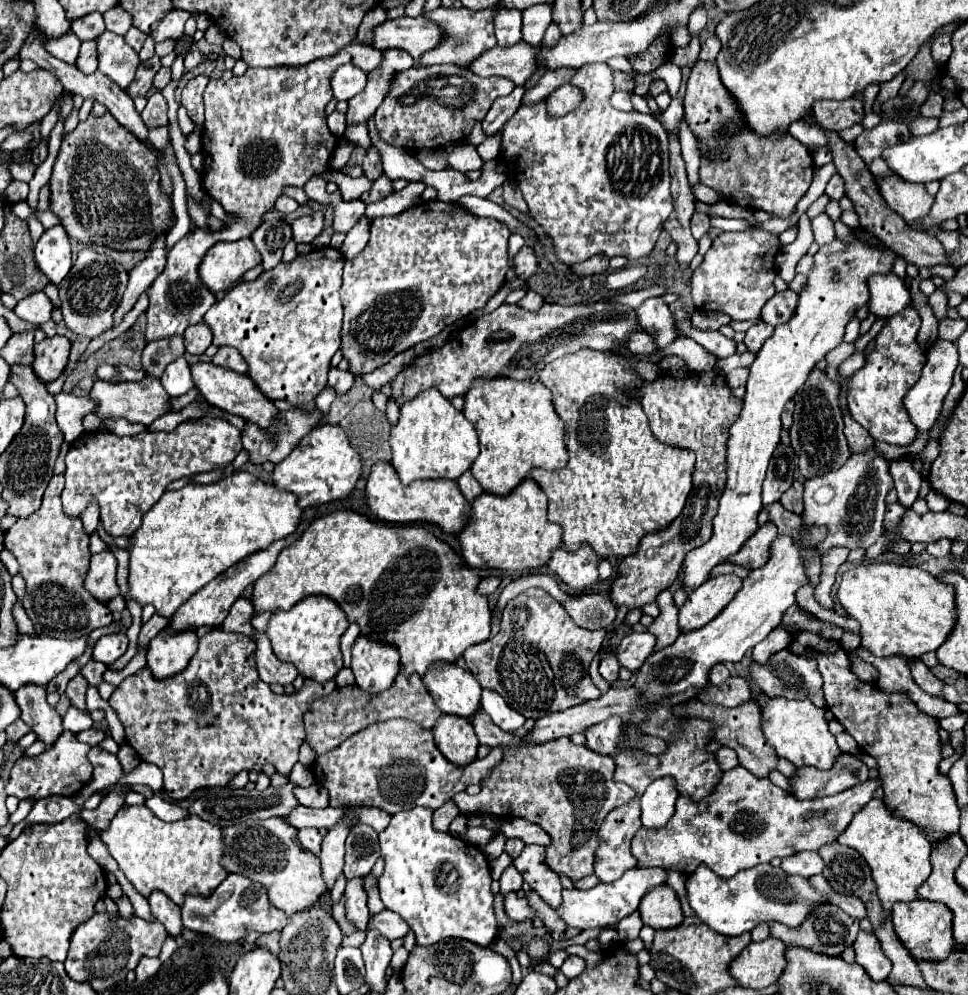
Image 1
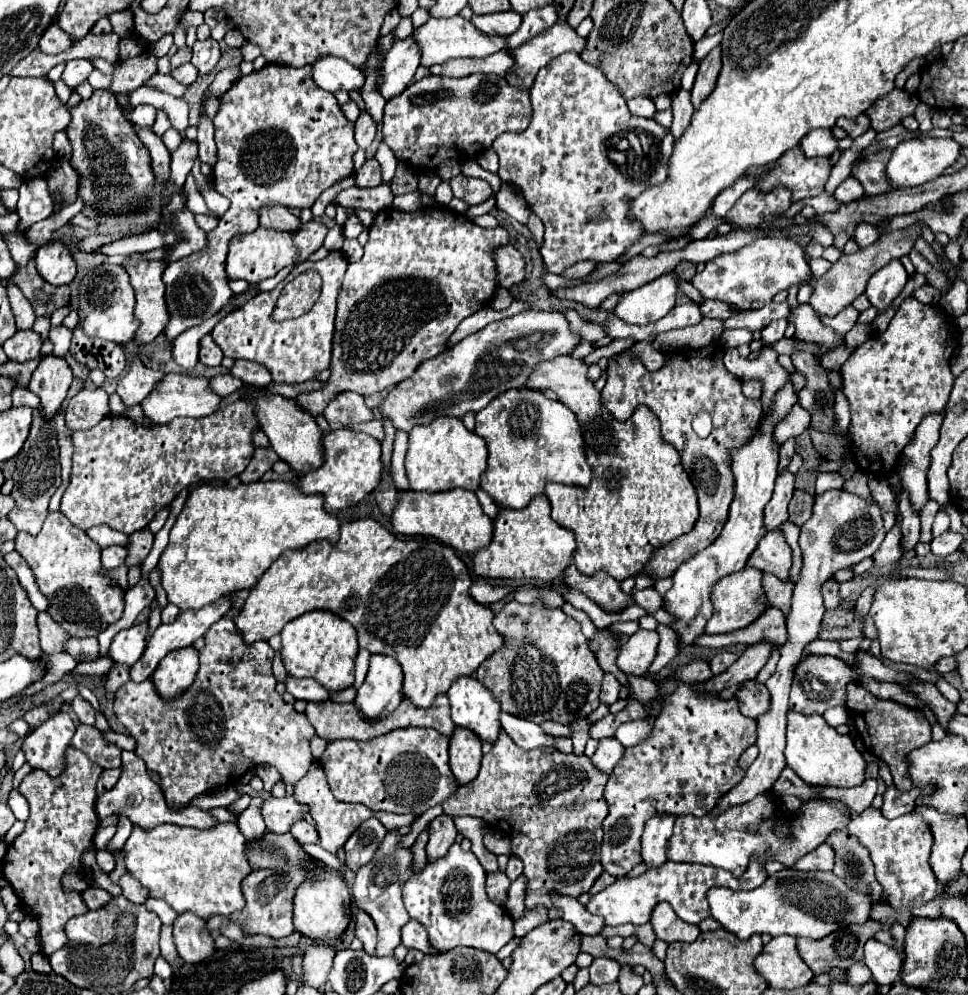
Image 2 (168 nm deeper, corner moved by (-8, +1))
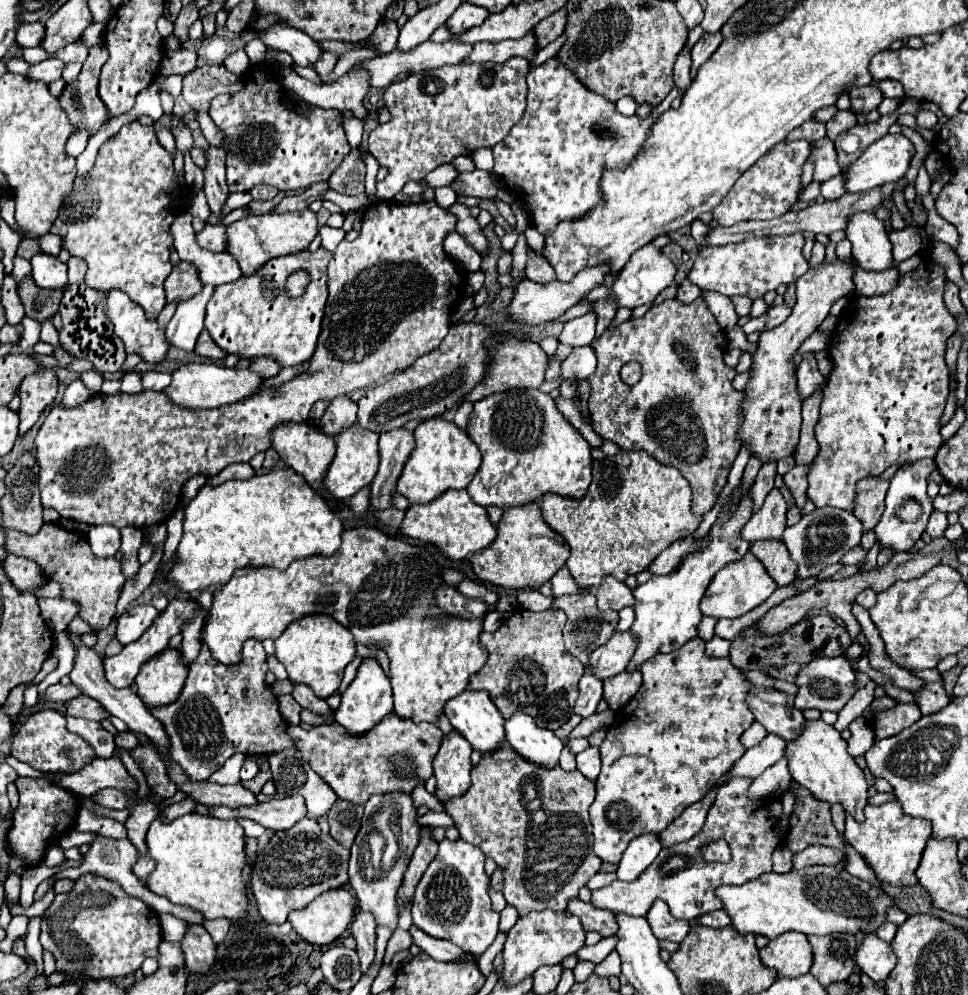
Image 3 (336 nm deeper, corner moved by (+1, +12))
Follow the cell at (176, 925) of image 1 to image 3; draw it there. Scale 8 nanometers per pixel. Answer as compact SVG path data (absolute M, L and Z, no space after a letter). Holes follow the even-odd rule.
M190 924L182 938L182 952L186 956L186 968L190 974L206 974L216 960L216 946L210 934L200 924Z

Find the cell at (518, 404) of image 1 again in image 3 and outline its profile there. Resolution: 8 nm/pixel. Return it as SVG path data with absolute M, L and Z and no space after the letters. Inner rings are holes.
M516 388L516 390L492 394L474 404L474 412L466 432L482 454L482 466L466 490L470 498L484 508L498 506L506 510L512 506L524 506L530 502L538 502L548 492L556 492L564 498L580 500L584 498L590 486L592 480L590 446L582 438L582 434L558 412L554 398L550 394L542 394L540 390L532 390L532 388Z

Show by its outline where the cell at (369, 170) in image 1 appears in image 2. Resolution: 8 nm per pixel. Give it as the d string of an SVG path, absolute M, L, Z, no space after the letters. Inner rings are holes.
M369 159L363 163L363 167L355 173L355 179L357 179L357 185L361 187L375 187L381 183L381 169L379 169L379 163L377 159Z

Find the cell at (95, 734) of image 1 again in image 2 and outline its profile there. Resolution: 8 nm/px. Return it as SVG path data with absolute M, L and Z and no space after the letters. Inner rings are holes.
M105 731L105 733L101 733L107 741L111 741L111 743L115 743L117 747L121 747L121 749L129 749L129 751L133 751L135 749L135 739L131 737L131 735L123 735L123 733L115 733L115 731Z

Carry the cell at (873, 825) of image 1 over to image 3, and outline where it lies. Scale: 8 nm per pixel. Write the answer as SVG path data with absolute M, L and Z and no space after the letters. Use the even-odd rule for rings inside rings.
M886 802L882 806L868 804L866 810L866 822L856 824L850 816L846 816L846 840L860 852L860 856L870 864L874 874L894 886L914 886L916 884L916 868L920 864L922 852L926 848L926 842L932 834L932 824L928 820L904 816L900 802Z

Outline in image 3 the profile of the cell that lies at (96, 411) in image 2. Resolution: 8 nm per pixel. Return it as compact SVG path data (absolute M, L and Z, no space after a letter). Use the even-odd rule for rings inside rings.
M74 380L74 382L66 388L66 394L64 394L62 404L64 404L66 408L74 408L74 406L84 404L84 402L90 400L90 398L92 398L92 392L90 392L80 380Z

